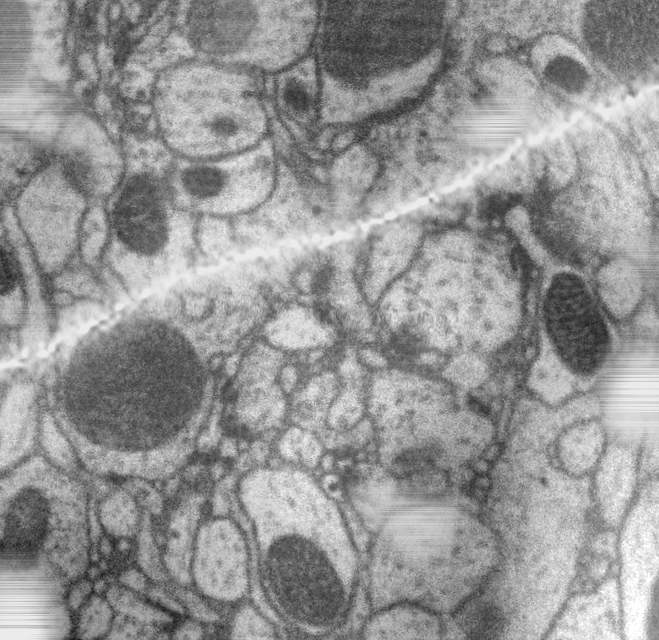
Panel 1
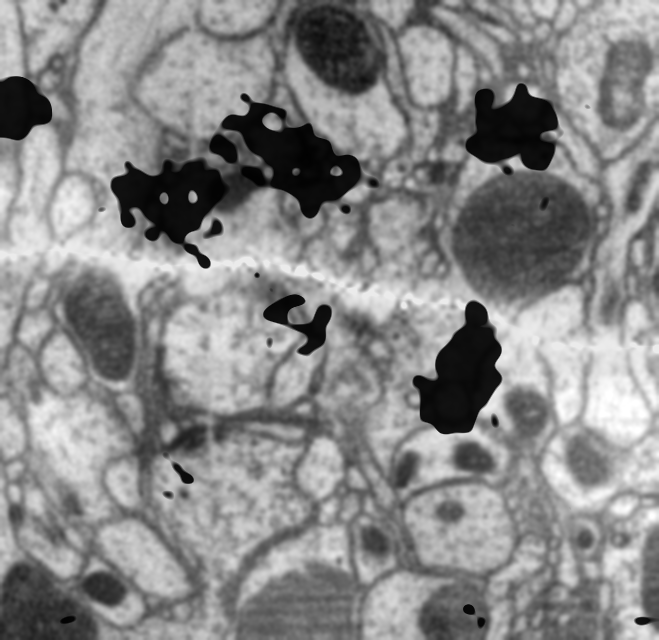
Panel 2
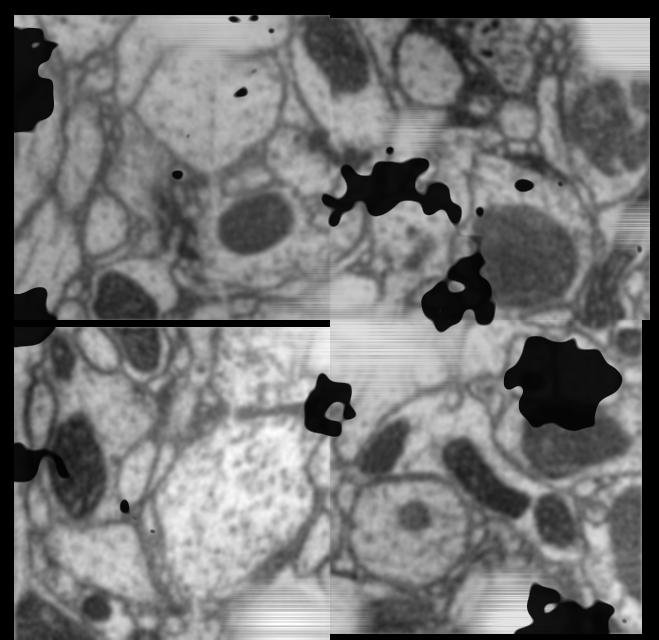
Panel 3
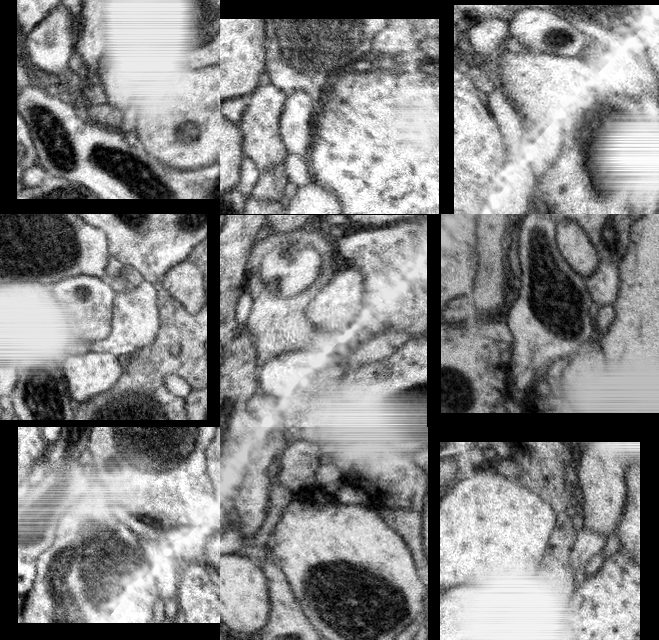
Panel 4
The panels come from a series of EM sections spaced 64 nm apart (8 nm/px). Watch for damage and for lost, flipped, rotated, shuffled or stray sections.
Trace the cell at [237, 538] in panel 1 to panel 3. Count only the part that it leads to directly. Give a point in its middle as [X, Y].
[431, 76]

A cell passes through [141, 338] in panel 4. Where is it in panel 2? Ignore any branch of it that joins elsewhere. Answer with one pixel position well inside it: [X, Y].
[515, 390]

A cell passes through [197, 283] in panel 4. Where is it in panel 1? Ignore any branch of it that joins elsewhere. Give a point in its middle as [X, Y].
[213, 238]

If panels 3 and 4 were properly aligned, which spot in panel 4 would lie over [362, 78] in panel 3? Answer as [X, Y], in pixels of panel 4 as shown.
[305, 574]

